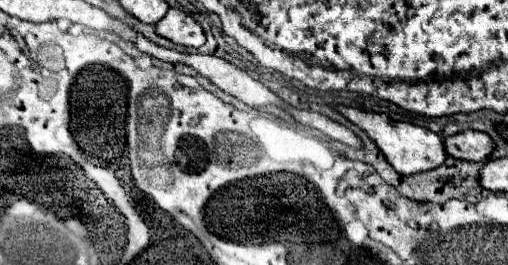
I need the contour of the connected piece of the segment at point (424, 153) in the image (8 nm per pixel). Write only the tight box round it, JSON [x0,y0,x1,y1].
[338,107,448,175]

